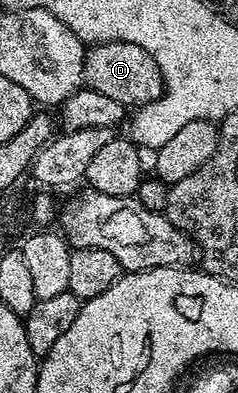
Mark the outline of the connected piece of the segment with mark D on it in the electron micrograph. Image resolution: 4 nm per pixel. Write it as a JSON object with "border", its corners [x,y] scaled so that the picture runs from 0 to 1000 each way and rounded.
{"border":[[[412,107],[374,115],[353,130],[353,219],[395,234],[429,234],[429,244],[462,244],[475,254],[496,254],[529,275],[584,275],[622,260],[664,254],[689,237],[689,206],[630,132],[613,122],[580,122],[580,112],[542,107]]]}

